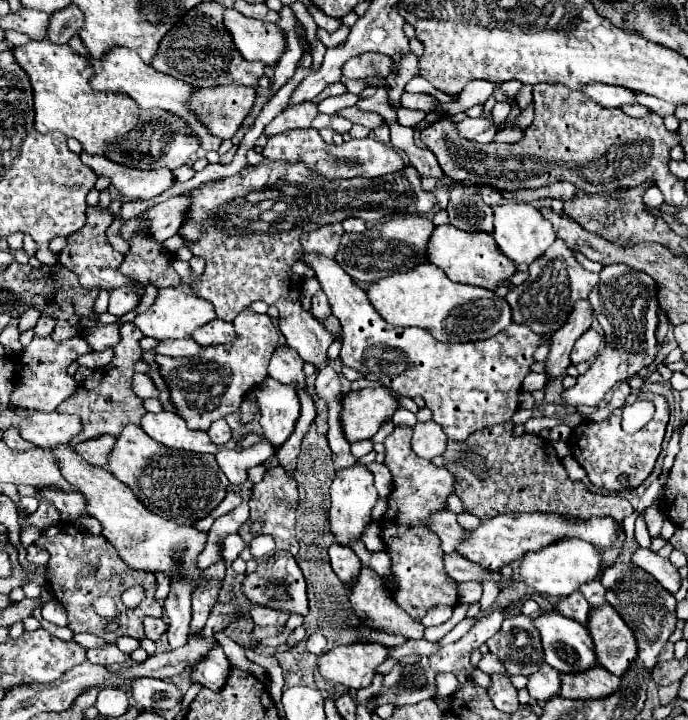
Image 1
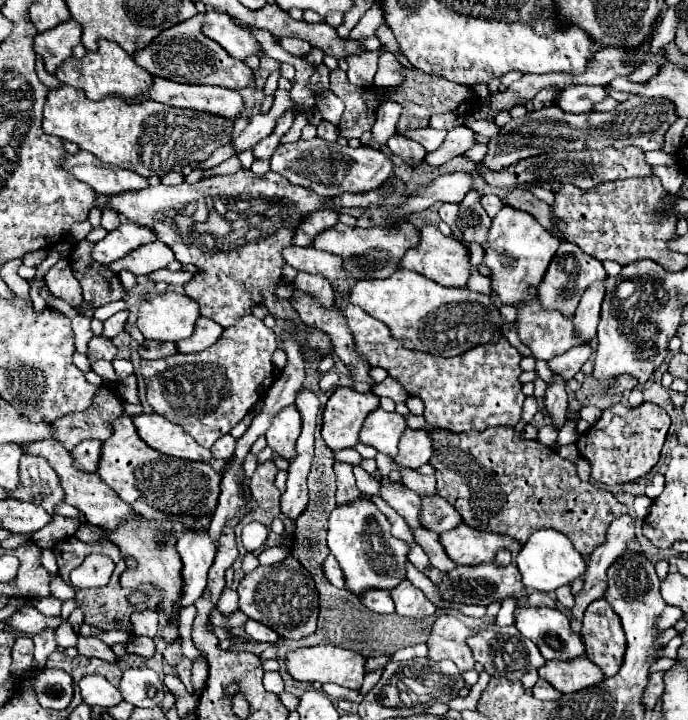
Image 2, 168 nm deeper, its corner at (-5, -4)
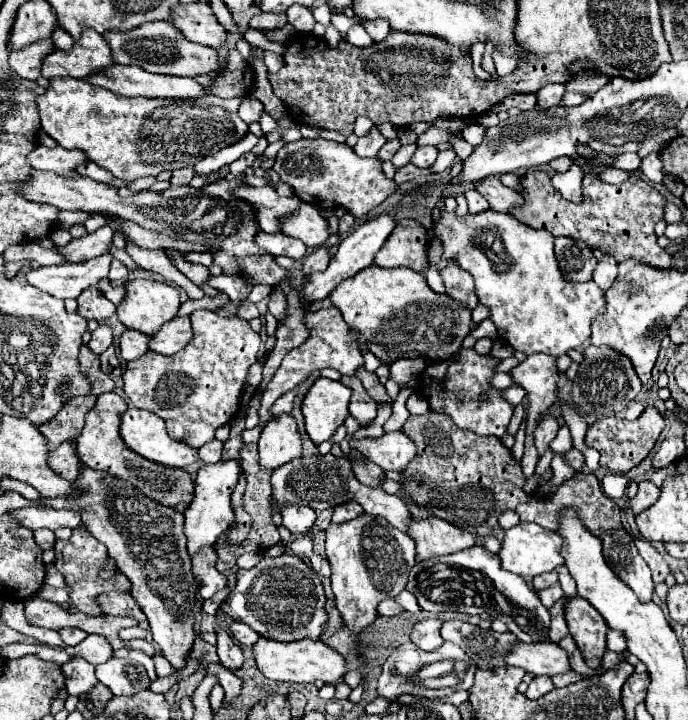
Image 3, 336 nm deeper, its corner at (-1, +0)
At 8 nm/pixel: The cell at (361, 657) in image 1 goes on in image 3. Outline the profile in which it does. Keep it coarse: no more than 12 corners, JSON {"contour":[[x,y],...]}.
{"contour":[[260,638],[258,670],[278,682],[338,682],[344,658],[320,640]]}

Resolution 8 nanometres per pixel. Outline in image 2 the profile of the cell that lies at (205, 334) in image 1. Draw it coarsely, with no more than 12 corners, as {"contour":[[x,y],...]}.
{"contour":[[200,318],[194,334],[178,342],[178,352],[198,352],[212,346],[224,328]]}

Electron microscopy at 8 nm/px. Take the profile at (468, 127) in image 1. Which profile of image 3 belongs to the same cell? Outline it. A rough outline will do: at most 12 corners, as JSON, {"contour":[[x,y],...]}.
{"contour":[[434,146],[416,148],[410,162],[430,168],[436,162]]}

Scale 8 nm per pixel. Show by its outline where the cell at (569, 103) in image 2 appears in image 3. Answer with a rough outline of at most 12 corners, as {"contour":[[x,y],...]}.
{"contour":[[546,84],[536,92],[540,108],[558,106],[562,84]]}

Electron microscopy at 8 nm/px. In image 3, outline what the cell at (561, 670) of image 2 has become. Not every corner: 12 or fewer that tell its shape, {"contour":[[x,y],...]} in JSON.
{"contour":[[516,642],[508,666],[536,676],[570,670],[566,652],[552,642]]}

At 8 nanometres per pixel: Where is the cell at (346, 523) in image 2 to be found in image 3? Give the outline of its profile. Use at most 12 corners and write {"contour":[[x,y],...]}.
{"contour":[[368,514],[330,524],[336,608],[352,634],[404,590],[414,540]]}

